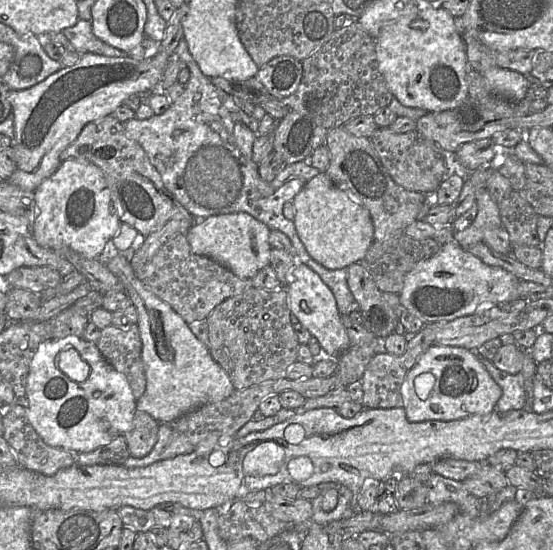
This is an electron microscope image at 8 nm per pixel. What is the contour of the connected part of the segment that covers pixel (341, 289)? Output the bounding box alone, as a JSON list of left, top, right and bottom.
[123,38,359,325]

